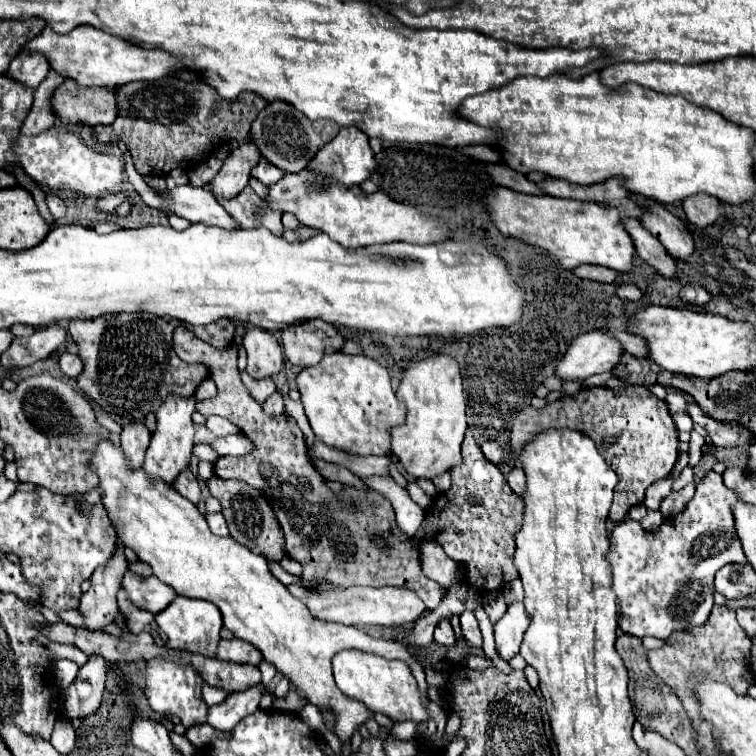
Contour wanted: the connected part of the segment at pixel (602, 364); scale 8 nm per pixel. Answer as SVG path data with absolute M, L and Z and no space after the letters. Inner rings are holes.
M587 332L569 344L569 350L555 368L555 376L563 382L575 382L593 374L611 372L621 354L623 348L615 338L601 332Z

